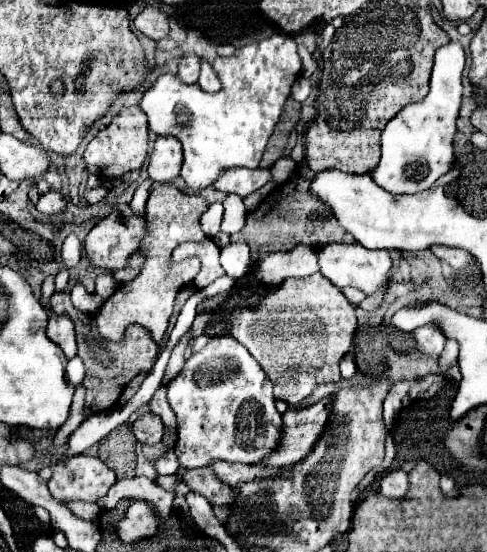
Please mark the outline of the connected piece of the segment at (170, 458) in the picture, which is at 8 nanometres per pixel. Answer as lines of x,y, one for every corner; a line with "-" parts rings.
169,450
165,456
161,456
159,460
155,460
155,470
157,474
175,474
177,472
177,456
173,450

